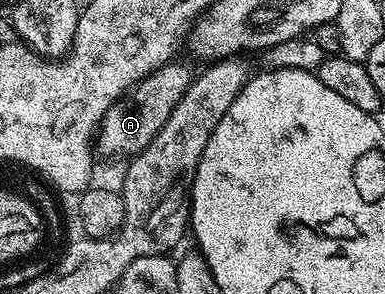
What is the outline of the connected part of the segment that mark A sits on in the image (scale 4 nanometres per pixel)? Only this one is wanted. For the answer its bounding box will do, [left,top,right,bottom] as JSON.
[97,61,193,159]

